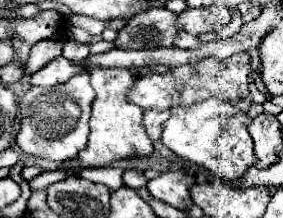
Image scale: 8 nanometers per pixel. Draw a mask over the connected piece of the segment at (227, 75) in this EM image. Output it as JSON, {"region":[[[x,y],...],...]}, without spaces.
{"region":[[[238,52],[226,60],[218,58],[204,58],[196,62],[196,68],[180,66],[168,74],[152,74],[152,76],[138,76],[134,90],[130,90],[128,100],[140,108],[154,108],[154,110],[168,110],[172,106],[188,106],[210,96],[226,100],[240,110],[248,110],[252,104],[252,96],[248,92],[248,74],[250,74],[250,56],[248,52]]]}

